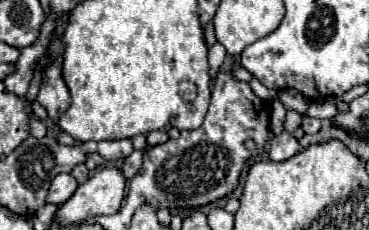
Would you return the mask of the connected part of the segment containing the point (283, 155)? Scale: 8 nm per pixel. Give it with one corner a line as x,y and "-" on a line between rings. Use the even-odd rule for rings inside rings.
283,132
283,134
279,134
279,136
273,136
271,142
269,142
269,146
271,146
269,158
271,158
273,162
289,160
291,156
295,156
295,154
301,150
299,142
297,142
295,136
289,134
289,132

